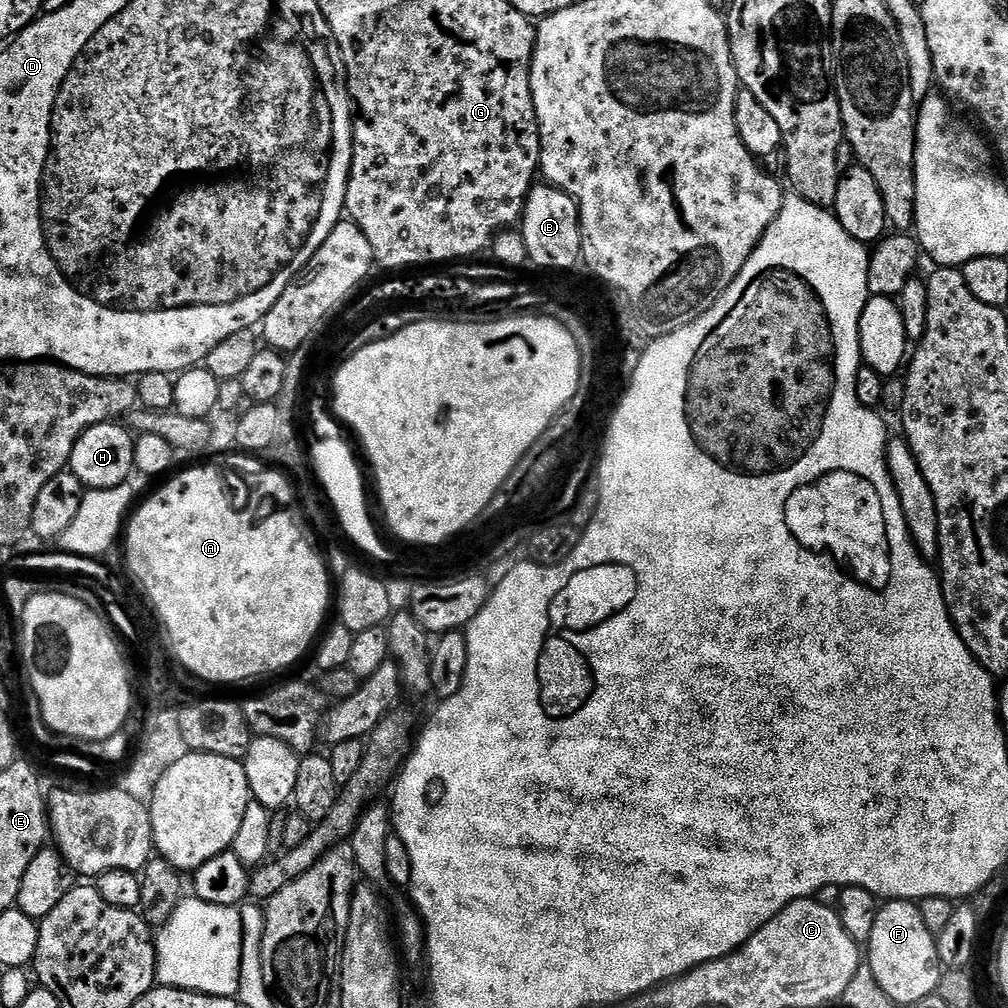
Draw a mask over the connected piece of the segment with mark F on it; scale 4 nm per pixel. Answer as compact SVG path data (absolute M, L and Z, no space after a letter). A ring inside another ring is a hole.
M890 900L880 905L878 919L866 945L866 967L878 978L878 986L902 1006L919 1006L940 984L942 965L936 957L936 936L926 930L919 903Z

